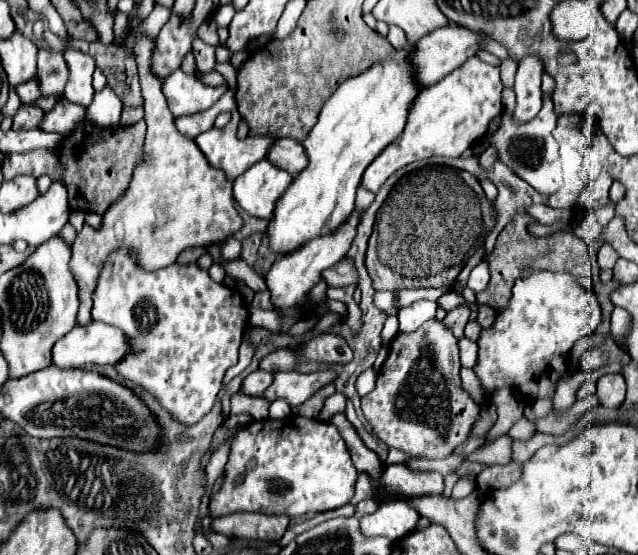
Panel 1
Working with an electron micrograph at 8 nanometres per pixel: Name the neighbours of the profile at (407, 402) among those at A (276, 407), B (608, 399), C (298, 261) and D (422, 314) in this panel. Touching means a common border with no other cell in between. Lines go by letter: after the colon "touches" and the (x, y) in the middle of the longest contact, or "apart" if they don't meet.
A: apart
B: apart
C: apart
D: touches (418, 327)

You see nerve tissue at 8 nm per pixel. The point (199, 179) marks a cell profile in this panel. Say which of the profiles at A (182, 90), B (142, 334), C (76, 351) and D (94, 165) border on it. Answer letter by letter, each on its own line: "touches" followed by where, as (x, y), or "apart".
A: touches (166, 100)
B: touches (138, 264)
C: touches (84, 325)
D: touches (133, 168)

